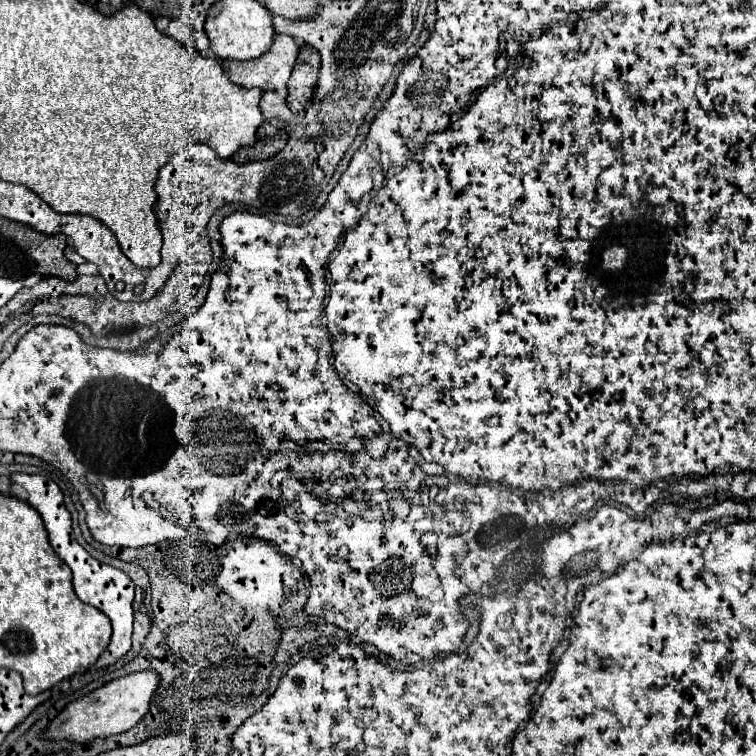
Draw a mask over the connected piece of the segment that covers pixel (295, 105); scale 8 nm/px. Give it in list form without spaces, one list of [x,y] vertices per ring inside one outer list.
[[[305,46],[301,48],[297,56],[297,64],[293,68],[291,80],[289,80],[289,96],[287,96],[287,106],[291,108],[293,114],[299,114],[305,110],[307,100],[311,100],[315,86],[317,86],[317,74],[319,74],[319,52],[313,48]]]

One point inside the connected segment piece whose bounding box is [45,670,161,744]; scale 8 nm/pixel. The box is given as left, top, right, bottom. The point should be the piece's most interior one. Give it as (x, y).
(114, 708)

